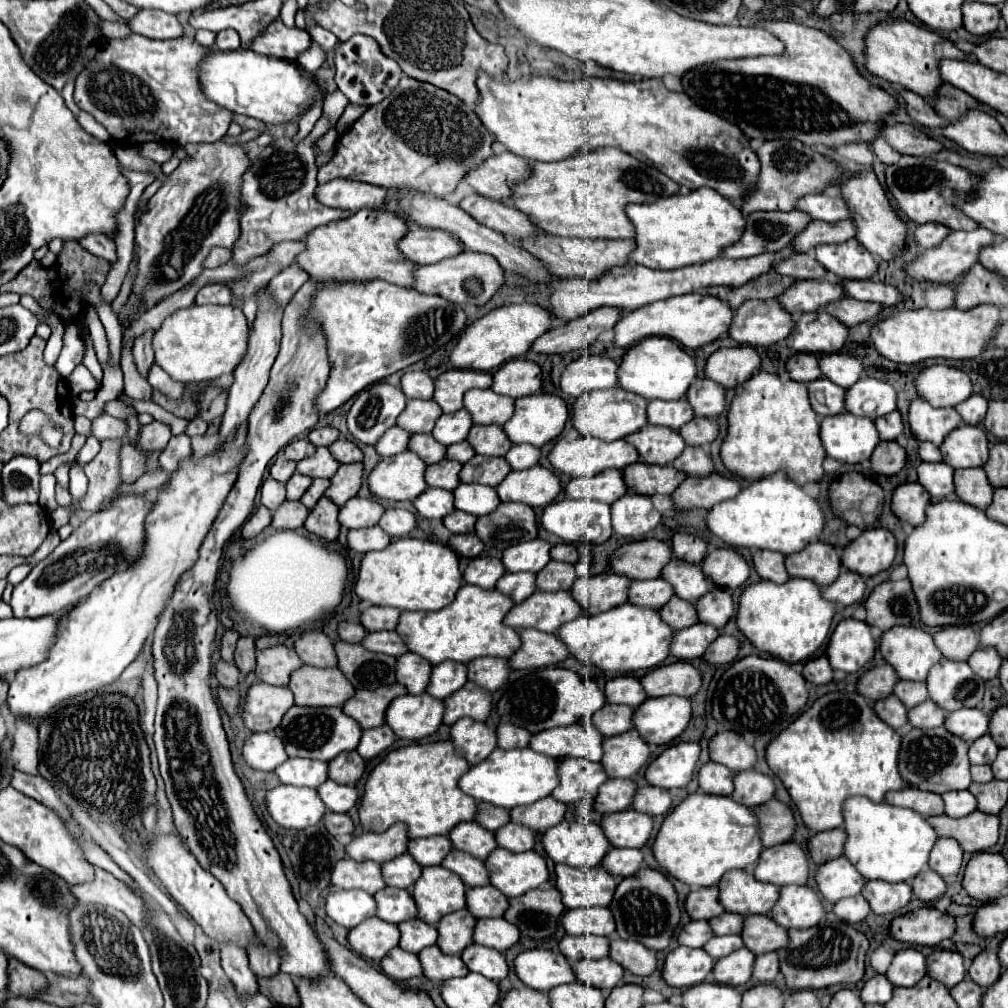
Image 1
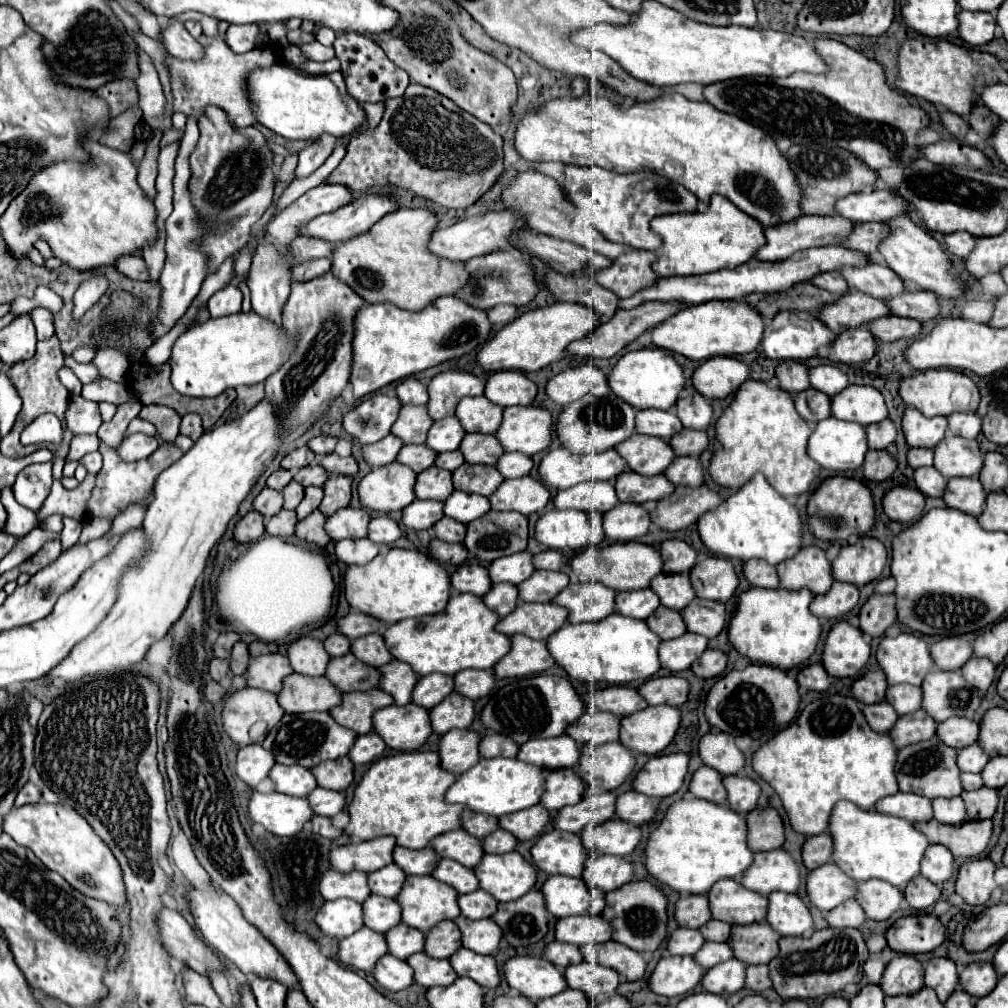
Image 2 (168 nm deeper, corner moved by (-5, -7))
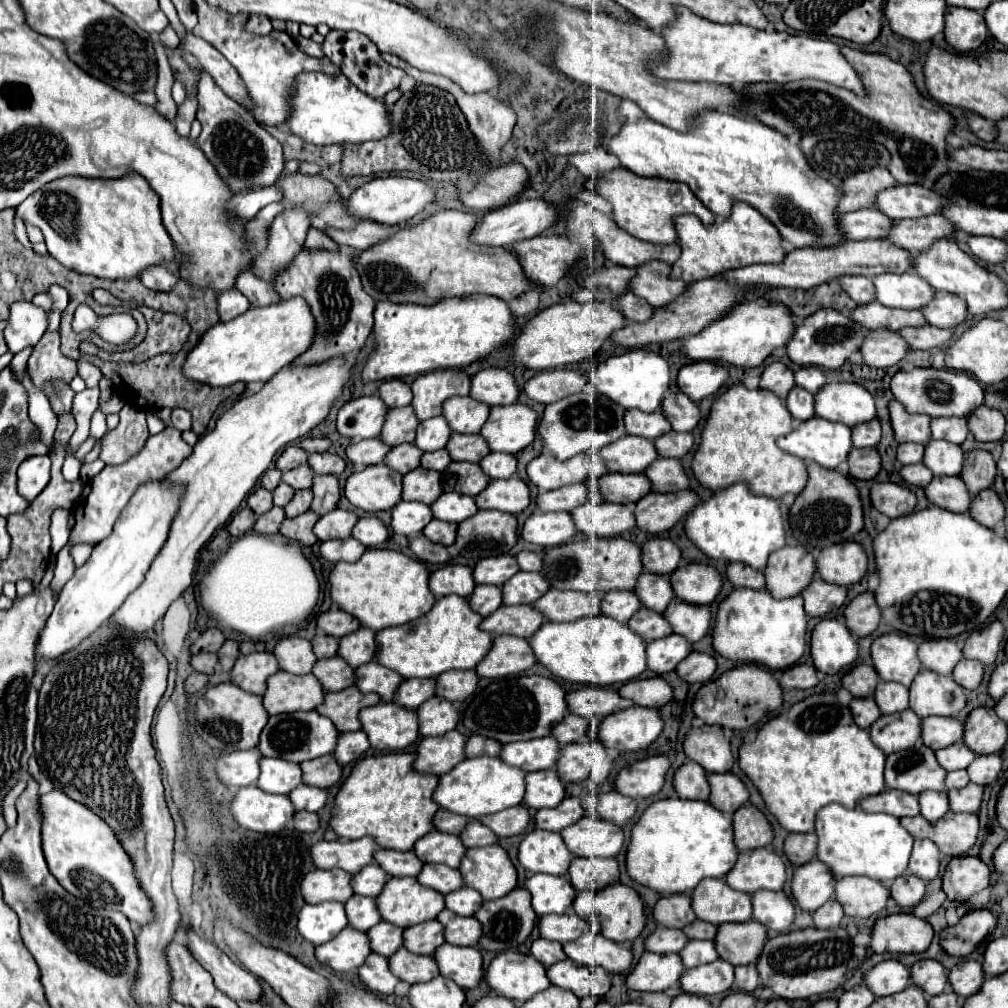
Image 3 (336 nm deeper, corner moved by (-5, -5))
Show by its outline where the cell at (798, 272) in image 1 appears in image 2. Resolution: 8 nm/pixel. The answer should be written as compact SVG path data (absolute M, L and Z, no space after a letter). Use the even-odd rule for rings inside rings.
M821 272L817 274L811 284L819 286L819 288L825 288L829 290L833 296L841 296L843 292L847 292L847 282L843 280L843 276L839 276L839 272Z

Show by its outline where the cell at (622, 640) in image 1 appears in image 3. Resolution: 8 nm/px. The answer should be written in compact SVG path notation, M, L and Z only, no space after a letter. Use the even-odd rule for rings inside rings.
M591 616L575 622L543 622L539 630L529 640L537 662L541 662L555 678L609 686L617 682L629 682L645 670L645 642L629 630L625 624L615 622L607 616Z

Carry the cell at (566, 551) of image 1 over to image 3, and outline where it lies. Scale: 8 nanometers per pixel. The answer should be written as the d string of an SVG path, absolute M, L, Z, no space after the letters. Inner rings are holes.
M519 552L515 556L519 570L529 570L529 572L541 572L543 570L543 562L541 556L535 552Z

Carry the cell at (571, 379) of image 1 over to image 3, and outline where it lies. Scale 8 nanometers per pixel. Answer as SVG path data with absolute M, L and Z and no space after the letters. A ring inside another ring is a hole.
M543 370L537 372L529 382L525 382L523 392L527 398L541 402L541 404L551 404L557 402L559 398L565 398L567 394L577 394L585 388L587 376L583 376L577 370Z

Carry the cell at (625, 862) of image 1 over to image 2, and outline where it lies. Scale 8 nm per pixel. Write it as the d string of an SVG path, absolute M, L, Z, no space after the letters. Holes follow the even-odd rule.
M595 856L587 860L583 880L591 888L611 892L633 880L633 866L621 856Z

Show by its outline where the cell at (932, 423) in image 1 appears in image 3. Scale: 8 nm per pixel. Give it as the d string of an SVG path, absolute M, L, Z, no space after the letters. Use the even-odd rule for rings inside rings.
M897 400L889 402L889 416L891 416L891 428L895 440L901 442L919 442L927 444L931 438L929 422L931 418L923 414L907 414L903 406L899 406Z

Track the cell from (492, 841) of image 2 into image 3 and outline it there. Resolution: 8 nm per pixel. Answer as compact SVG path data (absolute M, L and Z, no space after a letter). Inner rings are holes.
M479 820L467 822L467 826L459 834L459 838L461 838L461 842L467 848L473 848L473 846L489 846L489 844L495 844L497 842L495 834L491 834L491 830L487 830L485 826L481 826Z

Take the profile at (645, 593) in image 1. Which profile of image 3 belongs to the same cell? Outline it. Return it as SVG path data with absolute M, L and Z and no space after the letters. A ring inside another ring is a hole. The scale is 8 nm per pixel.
M611 590L611 592L605 592L601 598L601 614L617 622L627 622L639 608L641 608L639 598L635 598L633 592Z

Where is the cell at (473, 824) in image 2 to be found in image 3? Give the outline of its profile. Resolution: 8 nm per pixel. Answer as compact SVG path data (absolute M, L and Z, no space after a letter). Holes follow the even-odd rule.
M437 810L437 814L433 816L433 826L439 832L447 832L447 834L459 834L463 824L467 824L469 818L459 818L459 814L451 814L447 810Z

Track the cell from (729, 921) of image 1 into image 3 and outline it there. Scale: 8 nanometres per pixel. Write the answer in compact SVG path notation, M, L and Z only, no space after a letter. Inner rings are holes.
M695 920L695 922L691 922L689 926L685 926L683 932L685 932L685 936L691 938L691 940L693 940L693 938L699 938L699 940L713 940L715 934L717 934L717 926L707 924L707 922L703 922L703 920Z

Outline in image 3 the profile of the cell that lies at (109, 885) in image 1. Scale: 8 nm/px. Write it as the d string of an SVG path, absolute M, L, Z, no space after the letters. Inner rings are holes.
M187 930L189 950L193 952L195 960L209 970L215 980L215 986L233 1000L249 1000L261 1002L263 990L259 980L239 964L235 964L223 950L219 950L213 942L205 940L193 930Z

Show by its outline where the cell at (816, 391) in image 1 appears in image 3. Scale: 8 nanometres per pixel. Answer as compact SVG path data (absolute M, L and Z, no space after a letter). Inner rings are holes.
M795 386L795 388L789 392L785 404L787 404L789 414L791 414L795 420L801 420L801 422L803 422L803 420L815 416L815 410L813 410L815 398L813 398L813 394L809 394L807 390L803 390L803 388L799 388L799 386Z

